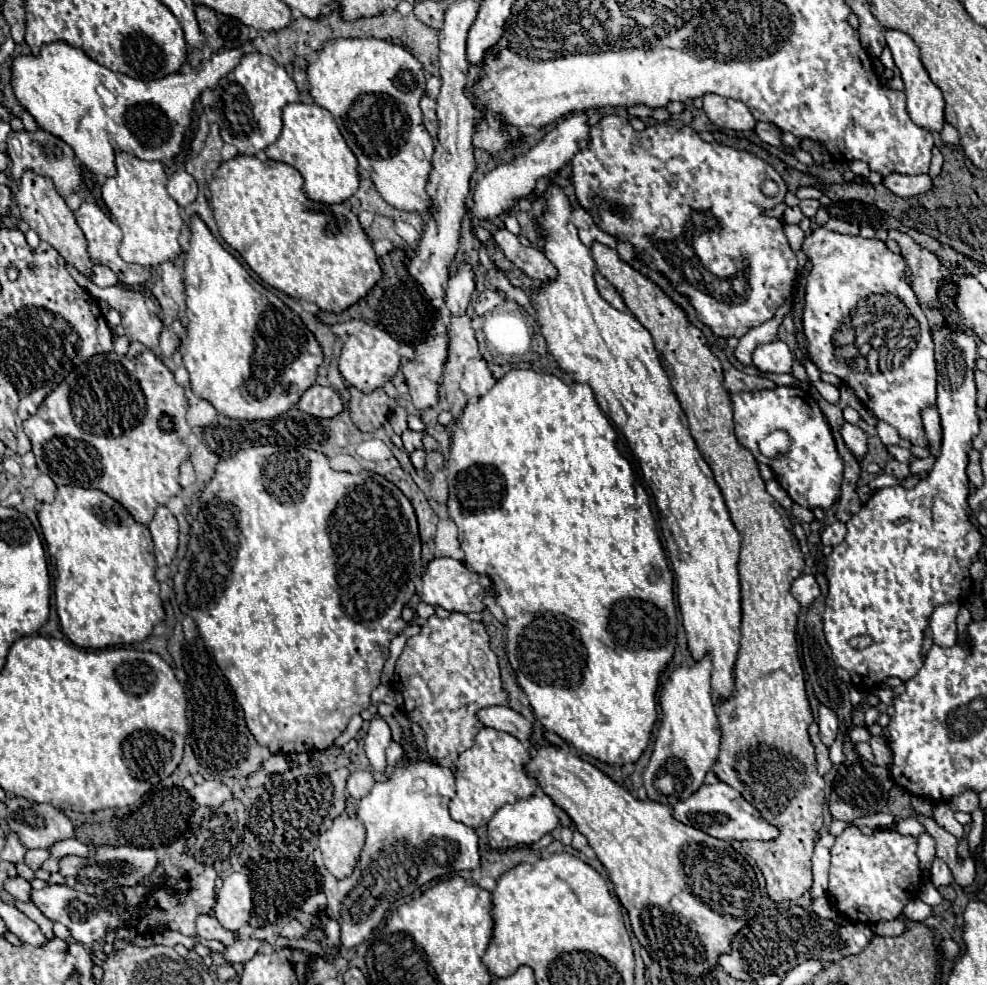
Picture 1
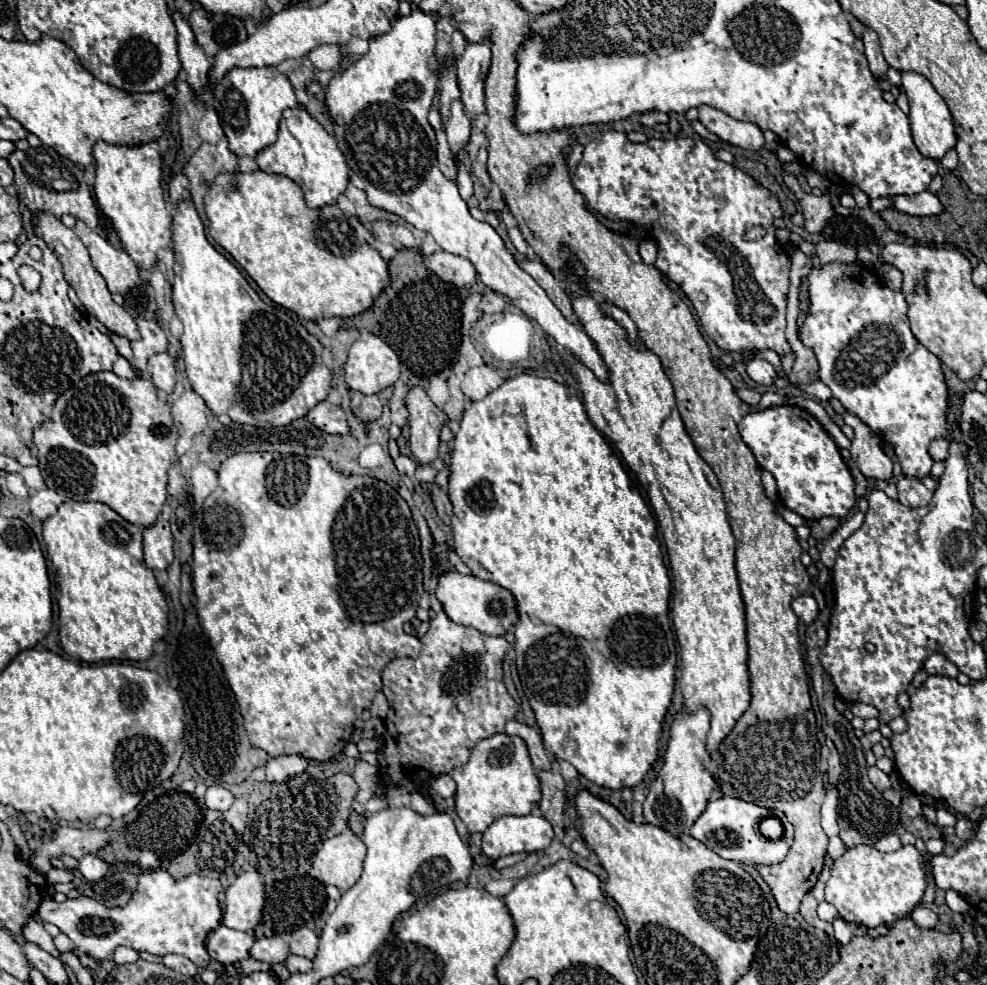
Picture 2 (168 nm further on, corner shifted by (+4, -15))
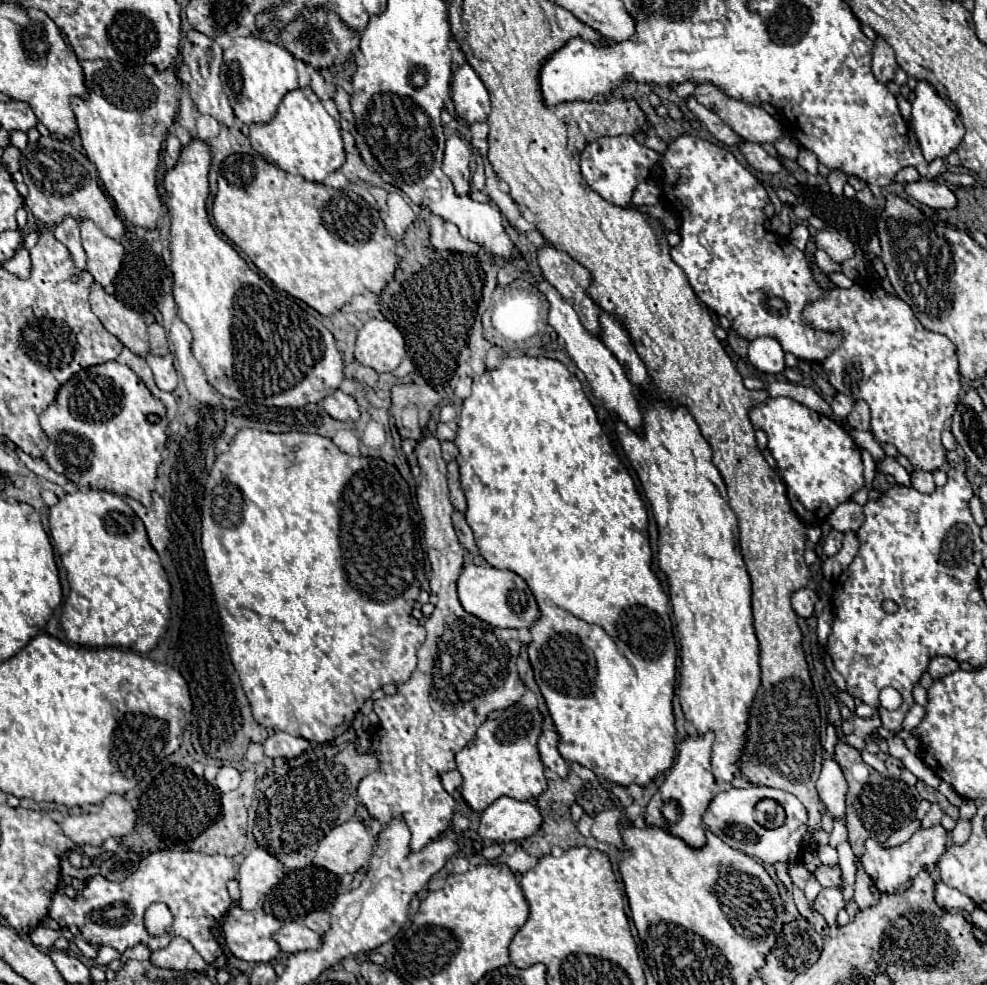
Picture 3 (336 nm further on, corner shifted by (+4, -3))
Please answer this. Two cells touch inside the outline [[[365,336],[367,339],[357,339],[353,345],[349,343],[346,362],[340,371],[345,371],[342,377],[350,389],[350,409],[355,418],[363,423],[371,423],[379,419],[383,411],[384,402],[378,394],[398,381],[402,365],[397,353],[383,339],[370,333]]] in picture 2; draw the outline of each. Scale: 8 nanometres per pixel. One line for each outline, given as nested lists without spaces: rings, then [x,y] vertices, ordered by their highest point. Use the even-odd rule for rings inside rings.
[[[367,333],[367,339],[357,339],[353,345],[348,345],[346,362],[340,368],[342,377],[350,391],[359,391],[365,395],[379,394],[383,389],[392,387],[400,377],[402,365],[400,359],[383,339]]]
[[[350,391],[351,411],[355,418],[363,423],[371,423],[381,417],[384,402],[376,395],[365,395],[359,391]]]

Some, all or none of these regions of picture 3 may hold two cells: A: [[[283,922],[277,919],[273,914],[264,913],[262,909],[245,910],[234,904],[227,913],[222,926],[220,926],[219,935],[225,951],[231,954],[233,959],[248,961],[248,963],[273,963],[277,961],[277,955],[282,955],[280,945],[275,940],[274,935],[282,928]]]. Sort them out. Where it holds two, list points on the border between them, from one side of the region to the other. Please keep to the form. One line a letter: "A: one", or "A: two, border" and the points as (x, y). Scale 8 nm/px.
A: one

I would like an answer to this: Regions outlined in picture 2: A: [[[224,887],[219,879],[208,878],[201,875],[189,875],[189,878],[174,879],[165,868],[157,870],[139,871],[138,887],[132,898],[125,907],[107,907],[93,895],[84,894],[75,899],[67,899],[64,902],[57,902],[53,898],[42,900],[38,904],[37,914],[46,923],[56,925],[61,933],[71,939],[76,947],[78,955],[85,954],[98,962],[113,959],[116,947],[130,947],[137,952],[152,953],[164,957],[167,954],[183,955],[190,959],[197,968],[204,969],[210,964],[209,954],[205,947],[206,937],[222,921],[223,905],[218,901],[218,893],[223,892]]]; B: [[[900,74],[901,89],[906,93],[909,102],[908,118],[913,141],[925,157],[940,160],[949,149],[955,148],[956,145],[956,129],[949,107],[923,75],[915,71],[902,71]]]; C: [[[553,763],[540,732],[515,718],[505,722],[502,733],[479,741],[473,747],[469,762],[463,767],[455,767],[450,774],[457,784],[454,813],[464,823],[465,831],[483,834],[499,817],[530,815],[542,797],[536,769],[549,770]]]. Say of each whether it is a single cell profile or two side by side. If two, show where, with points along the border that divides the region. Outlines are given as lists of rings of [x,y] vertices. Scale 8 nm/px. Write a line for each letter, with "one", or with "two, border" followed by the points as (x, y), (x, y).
A: one
B: one
C: two, border (502, 733), (515, 735), (524, 742), (528, 751), (528, 757), (536, 768)

